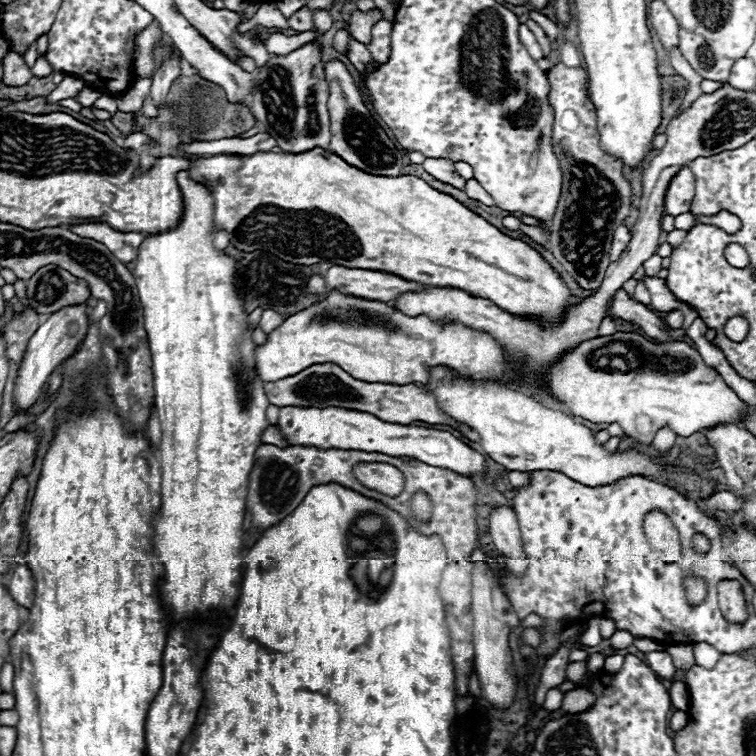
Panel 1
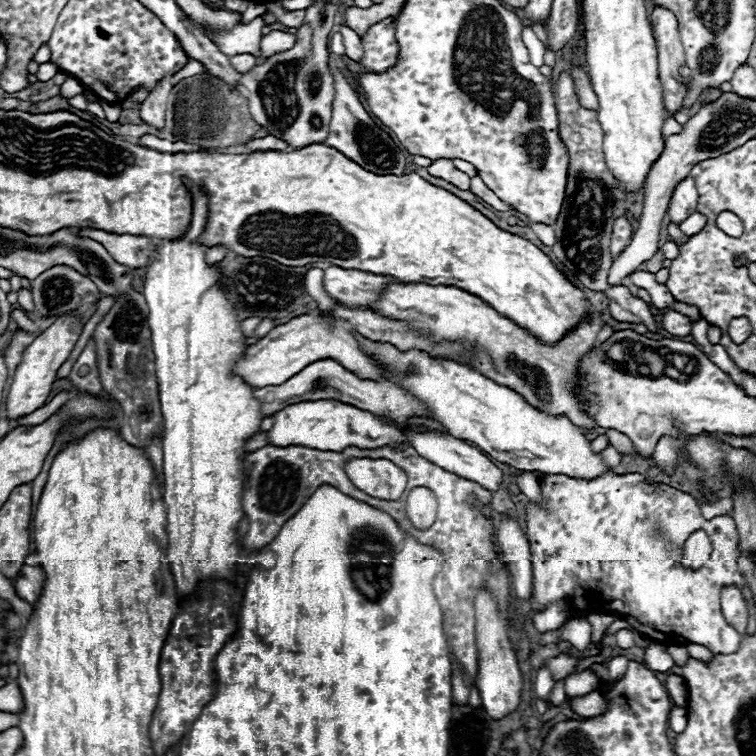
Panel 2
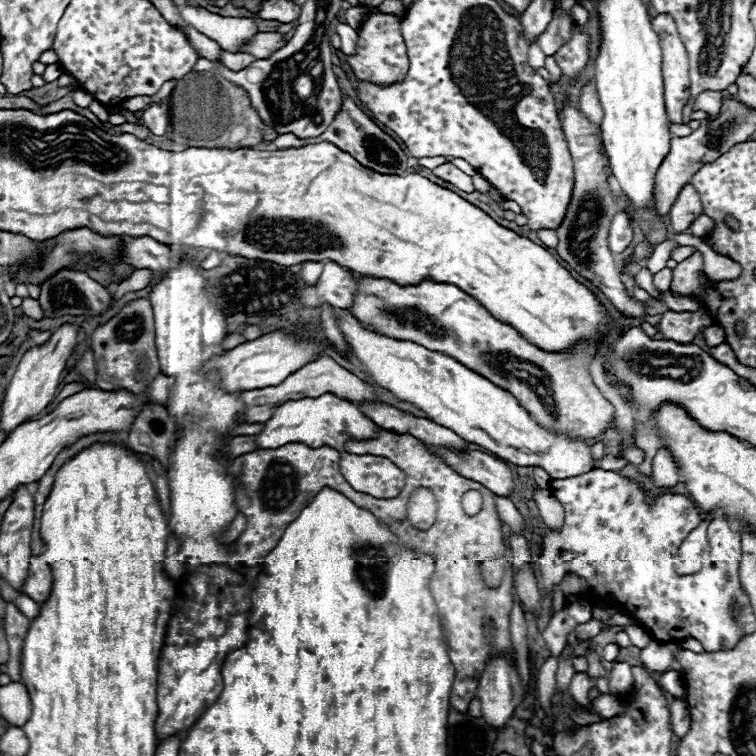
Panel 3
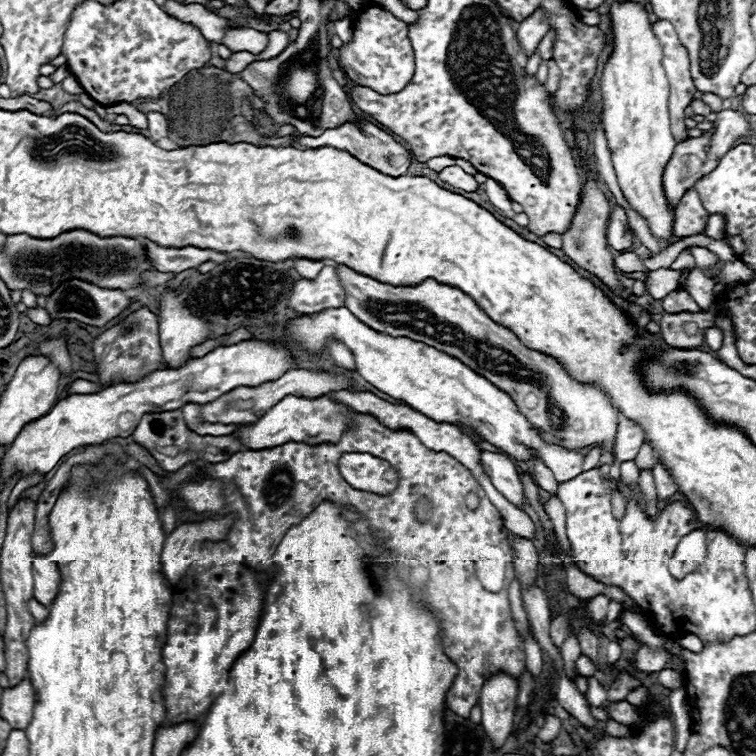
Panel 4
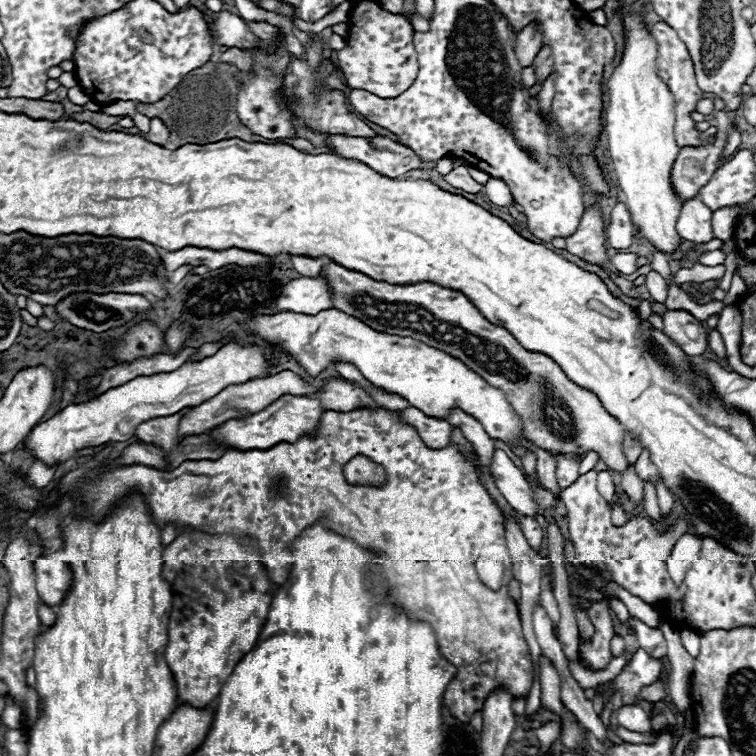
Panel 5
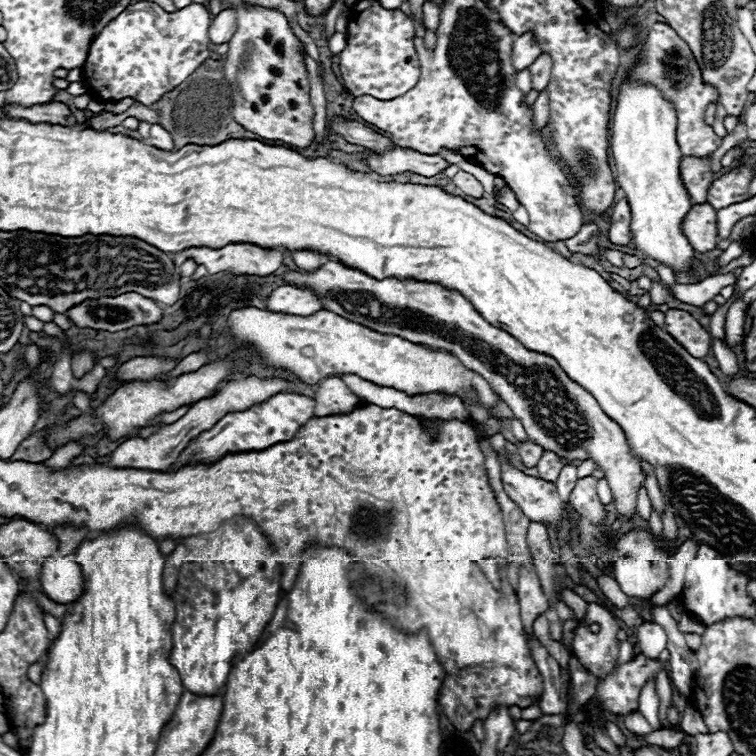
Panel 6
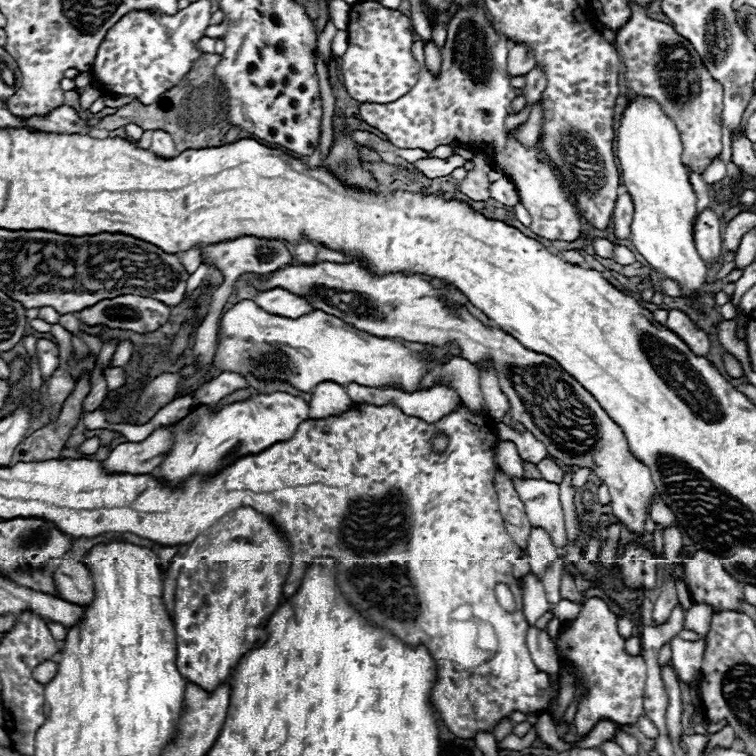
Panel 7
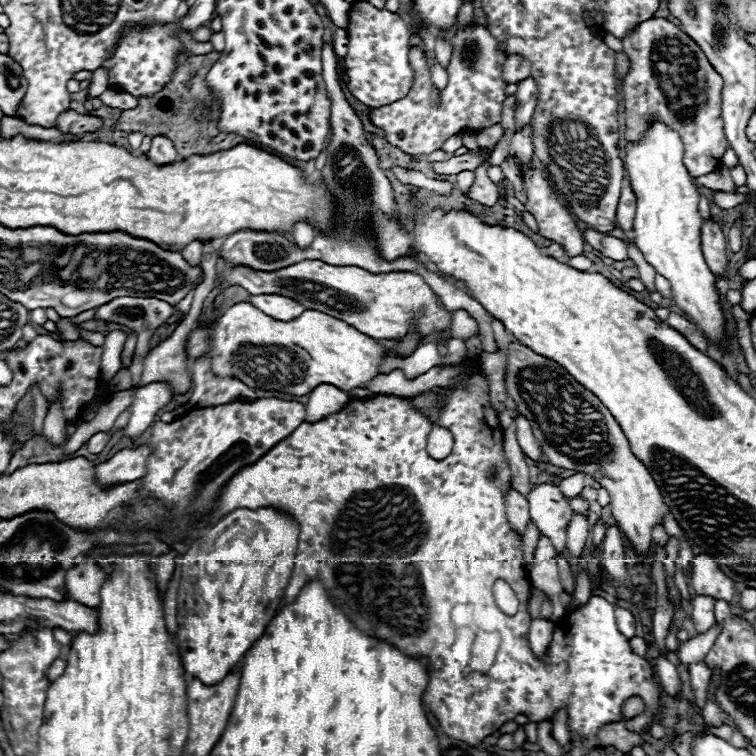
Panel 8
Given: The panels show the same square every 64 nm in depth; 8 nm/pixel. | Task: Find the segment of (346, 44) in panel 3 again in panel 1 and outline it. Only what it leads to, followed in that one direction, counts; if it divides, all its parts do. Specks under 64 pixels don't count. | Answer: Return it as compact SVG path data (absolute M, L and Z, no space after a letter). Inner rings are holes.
M350 34L348 40L348 60L356 66L356 70L366 72L366 66L370 64L370 52L366 50L366 46L358 40L354 40L354 36Z

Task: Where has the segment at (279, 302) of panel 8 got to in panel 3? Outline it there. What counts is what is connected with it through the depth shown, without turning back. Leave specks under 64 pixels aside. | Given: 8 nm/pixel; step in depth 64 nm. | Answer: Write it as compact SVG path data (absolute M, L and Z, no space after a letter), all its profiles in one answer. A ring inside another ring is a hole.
M328 262L318 282L300 290L298 302L304 308L320 308L322 304L330 304L334 308L350 308L354 292L356 282L352 280L352 276L336 262Z

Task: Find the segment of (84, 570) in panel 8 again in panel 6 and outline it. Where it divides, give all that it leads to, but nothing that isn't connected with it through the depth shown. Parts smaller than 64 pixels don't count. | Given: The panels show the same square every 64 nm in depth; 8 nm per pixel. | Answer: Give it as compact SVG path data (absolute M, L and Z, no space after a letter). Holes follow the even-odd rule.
M50 558L42 568L40 590L58 604L76 602L84 594L82 568L72 558Z

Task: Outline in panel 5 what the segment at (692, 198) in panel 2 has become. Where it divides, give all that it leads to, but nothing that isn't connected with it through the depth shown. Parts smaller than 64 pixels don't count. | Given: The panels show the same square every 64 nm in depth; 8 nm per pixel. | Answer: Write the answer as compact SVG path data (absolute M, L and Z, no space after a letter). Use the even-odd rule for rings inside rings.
M700 198L686 200L684 208L680 212L676 230L688 242L694 242L694 244L710 242L714 238L712 210Z

